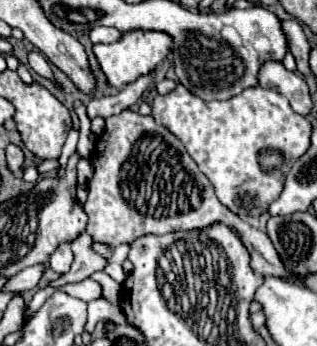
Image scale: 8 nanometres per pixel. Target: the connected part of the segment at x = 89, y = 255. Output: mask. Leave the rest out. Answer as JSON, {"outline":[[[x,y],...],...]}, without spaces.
{"outline":[[[87,232],[79,234],[71,244],[73,244],[73,252],[75,252],[75,260],[71,264],[71,270],[67,274],[61,274],[57,280],[49,282],[49,286],[53,288],[61,288],[65,284],[75,284],[81,282],[85,278],[89,278],[93,272],[103,270],[107,260],[99,254],[95,254],[89,246],[91,246],[91,236]]]}

